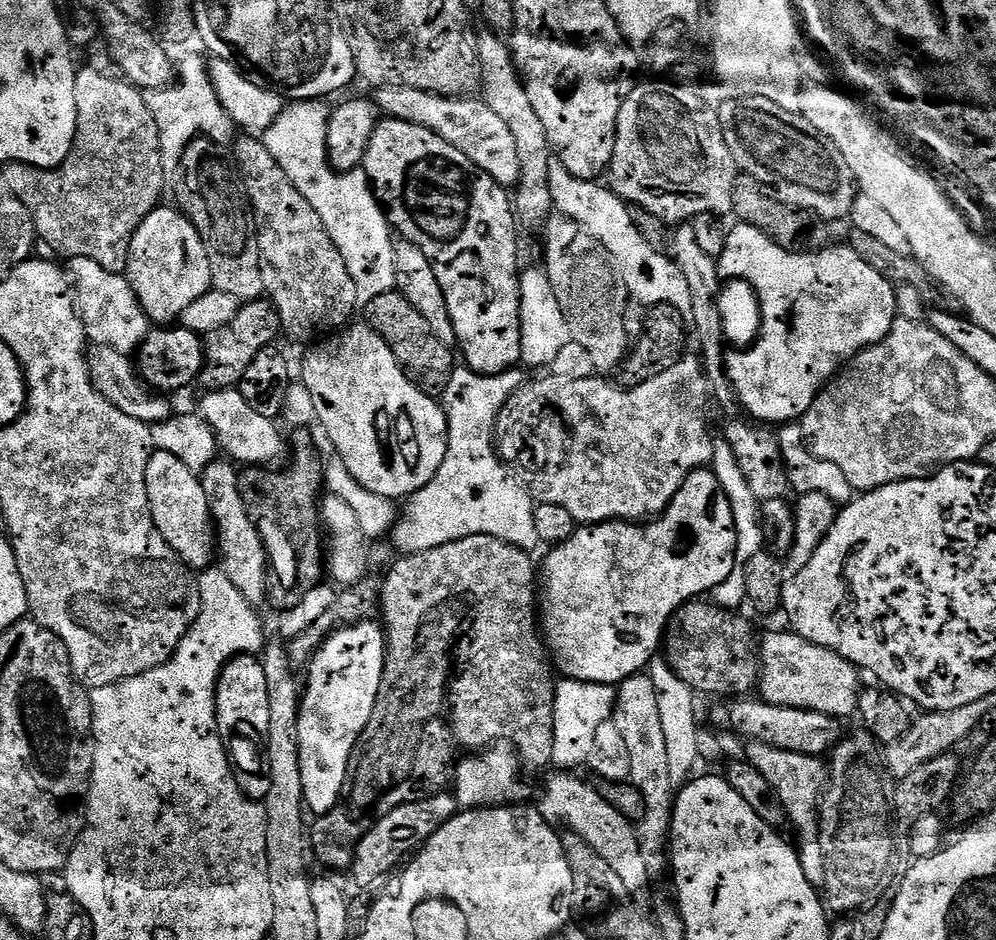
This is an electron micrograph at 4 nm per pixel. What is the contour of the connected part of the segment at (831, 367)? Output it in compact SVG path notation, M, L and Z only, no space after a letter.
M740 224L736 229L731 229L728 232L728 241L724 247L724 252L718 258L718 265L721 277L725 281L745 280L750 287L755 288L760 296L760 304L763 308L763 324L759 339L747 350L732 350L727 353L728 378L736 391L739 407L743 410L745 408L753 416L753 418L751 417L753 421L760 422L758 420L765 420L768 424L783 426L789 422L799 421L804 417L817 396L824 391L829 381L847 365L852 357L857 356L863 348L869 348L870 345L882 342L887 338L892 329L892 323L898 318L896 313L896 289L878 270L868 266L849 246L843 246L843 248L829 246L823 248L821 252L787 252L782 250L782 246L776 244L775 239L769 233L768 236L762 229L755 228L752 224Z

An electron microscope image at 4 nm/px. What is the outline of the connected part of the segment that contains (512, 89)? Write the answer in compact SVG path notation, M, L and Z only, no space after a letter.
M488 30L483 33L480 41L480 59L484 62L484 87L483 95L486 97L486 103L495 114L502 118L506 125L510 126L510 131L514 134L514 140L518 142L518 152L520 161L522 162L522 170L520 171L520 182L514 192L515 211L522 217L525 224L540 224L552 212L552 204L554 205L554 176L552 180L552 160L554 164L554 149L548 140L546 126L542 124L542 118L538 118L538 110L534 110L534 102L530 100L528 89L524 86L524 81L518 71L517 62L513 53L510 51L509 45L504 44L497 33Z

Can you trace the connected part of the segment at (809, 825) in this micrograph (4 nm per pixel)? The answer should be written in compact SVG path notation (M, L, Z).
M752 742L747 745L746 760L766 776L766 780L781 800L781 806L787 816L787 823L800 831L798 851L802 862L802 871L816 889L824 887L826 878L826 858L820 845L820 813L818 811L822 793L830 779L829 769L819 756L803 756L797 752L775 748L763 742Z

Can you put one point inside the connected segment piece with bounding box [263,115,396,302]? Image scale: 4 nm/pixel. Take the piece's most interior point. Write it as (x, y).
(344, 200)

